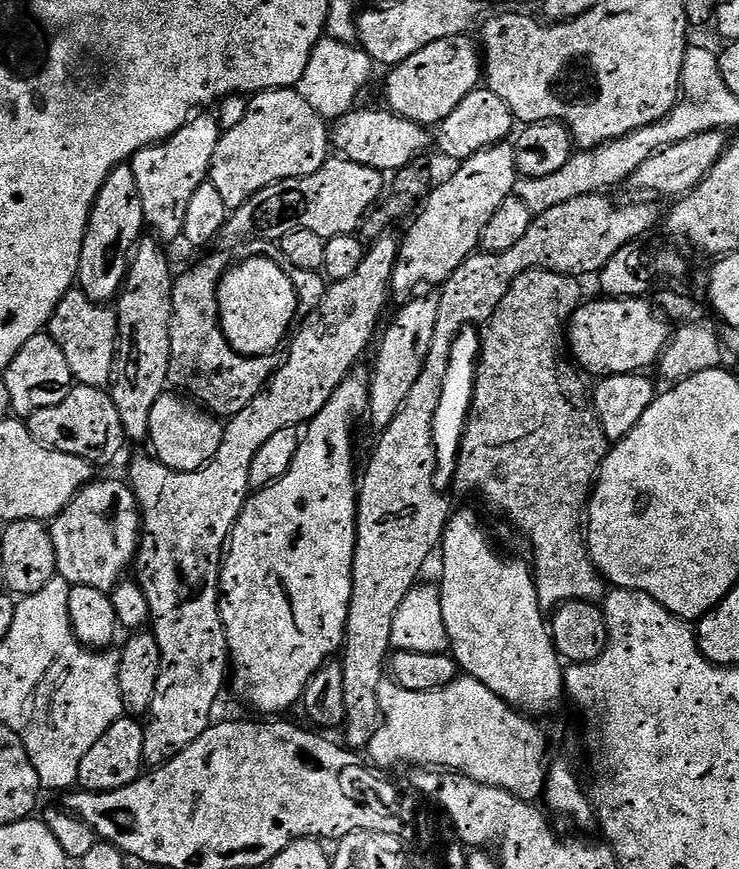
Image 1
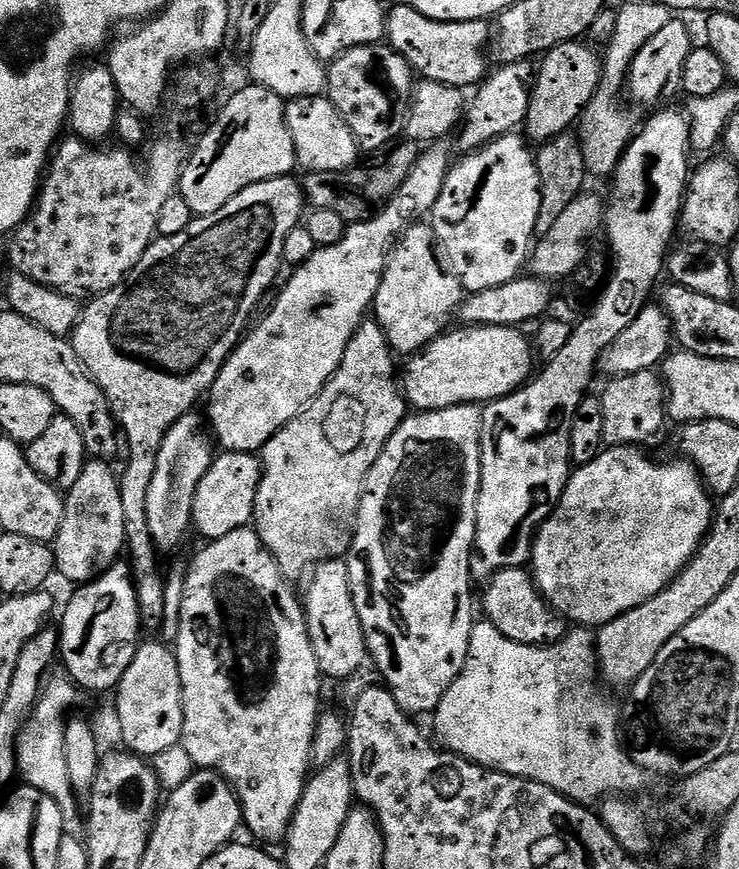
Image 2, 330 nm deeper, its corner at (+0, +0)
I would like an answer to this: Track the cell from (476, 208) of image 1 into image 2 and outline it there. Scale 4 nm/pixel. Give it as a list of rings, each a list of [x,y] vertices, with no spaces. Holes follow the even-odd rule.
[[[571,40],[543,53],[534,76],[530,108],[522,125],[523,135],[533,145],[541,146],[556,136],[565,135],[571,129],[568,127],[571,124],[573,127],[584,115],[585,108],[594,98],[600,85],[602,56],[587,46],[592,47],[580,40]]]

